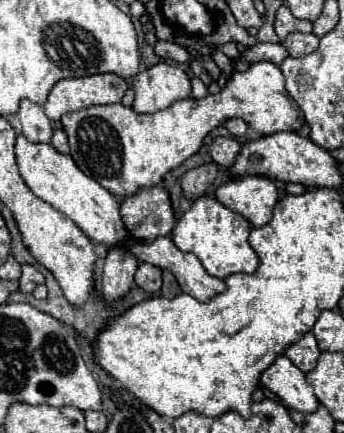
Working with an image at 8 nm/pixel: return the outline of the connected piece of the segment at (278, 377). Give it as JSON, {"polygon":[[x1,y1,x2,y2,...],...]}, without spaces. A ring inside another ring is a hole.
{"polygon":[[278,356,276,362,264,370,262,384,274,392,290,410,308,414,316,412,320,406,312,386,306,382,304,372,300,372,286,356]]}

